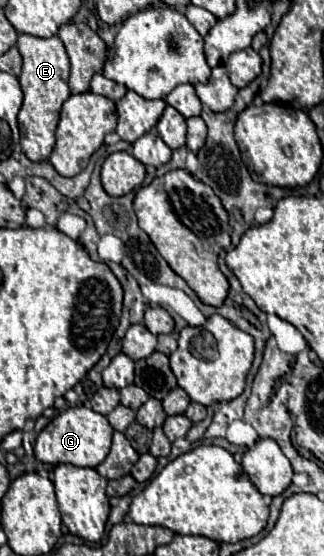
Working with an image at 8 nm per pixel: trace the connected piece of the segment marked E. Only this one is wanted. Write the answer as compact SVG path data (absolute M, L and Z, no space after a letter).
M20 34L16 42L20 54L22 54L22 74L18 76L22 92L24 92L24 104L18 114L20 124L20 144L24 154L38 162L46 160L54 148L54 132L60 118L60 108L70 96L68 88L68 74L70 74L70 62L66 48L58 36L50 38L38 38L30 34Z

